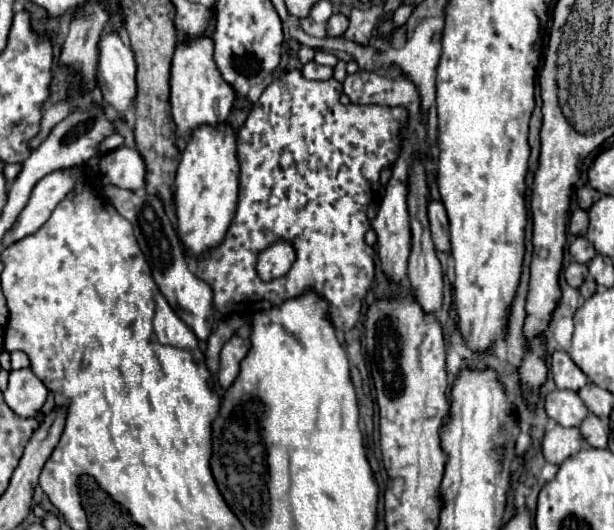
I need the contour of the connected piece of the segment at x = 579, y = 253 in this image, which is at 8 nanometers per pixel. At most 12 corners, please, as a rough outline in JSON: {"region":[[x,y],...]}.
{"region":[[584,236],[570,244],[576,262],[588,264],[596,250]]}

